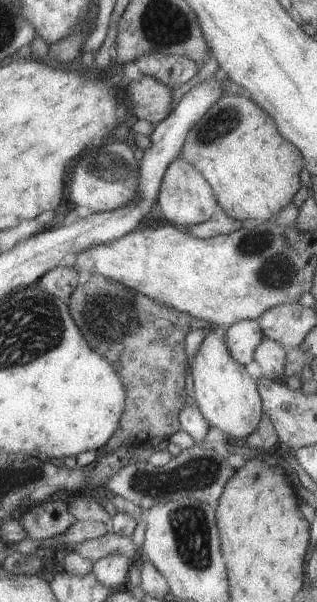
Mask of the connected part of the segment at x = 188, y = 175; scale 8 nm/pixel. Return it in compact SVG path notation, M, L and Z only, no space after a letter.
M181 156L166 168L159 187L157 203L160 206L160 217L163 221L176 228L185 229L205 222L212 217L218 207L208 182Z

